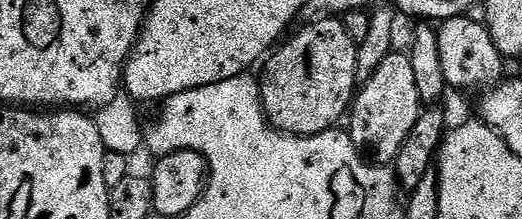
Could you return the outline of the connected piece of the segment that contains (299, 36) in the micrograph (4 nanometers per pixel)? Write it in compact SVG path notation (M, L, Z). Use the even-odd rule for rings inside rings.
M324 16L312 21L316 22L302 27L292 39L289 37L263 63L264 71L258 74L264 115L277 130L283 130L286 134L307 136L333 129L339 123L336 121L349 113L358 93L358 43L350 40L350 32L346 32L339 17Z

